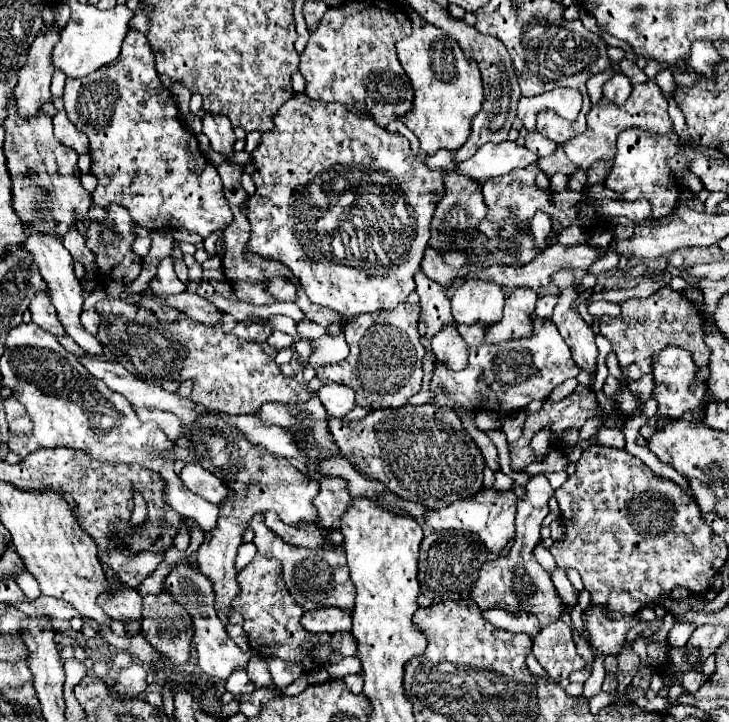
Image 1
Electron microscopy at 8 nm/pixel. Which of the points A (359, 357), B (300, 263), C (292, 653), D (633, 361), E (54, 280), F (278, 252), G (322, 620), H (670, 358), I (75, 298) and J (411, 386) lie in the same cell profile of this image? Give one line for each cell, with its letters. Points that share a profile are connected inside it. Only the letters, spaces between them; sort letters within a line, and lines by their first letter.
A J
B F
C
D
E I
G
H

